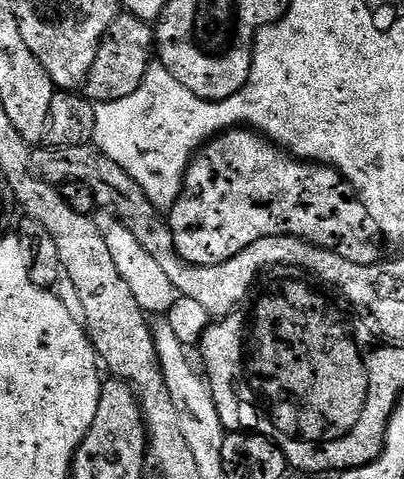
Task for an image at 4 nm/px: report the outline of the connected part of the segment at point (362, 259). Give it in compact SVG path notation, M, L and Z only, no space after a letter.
M252 129L223 131L193 156L185 171L181 192L168 215L167 226L173 235L174 249L183 261L197 267L219 265L247 249L251 241L259 241L268 235L294 235L364 267L382 258L378 236L374 224L366 216L365 204L351 194L349 184L338 171L312 161L292 158Z

